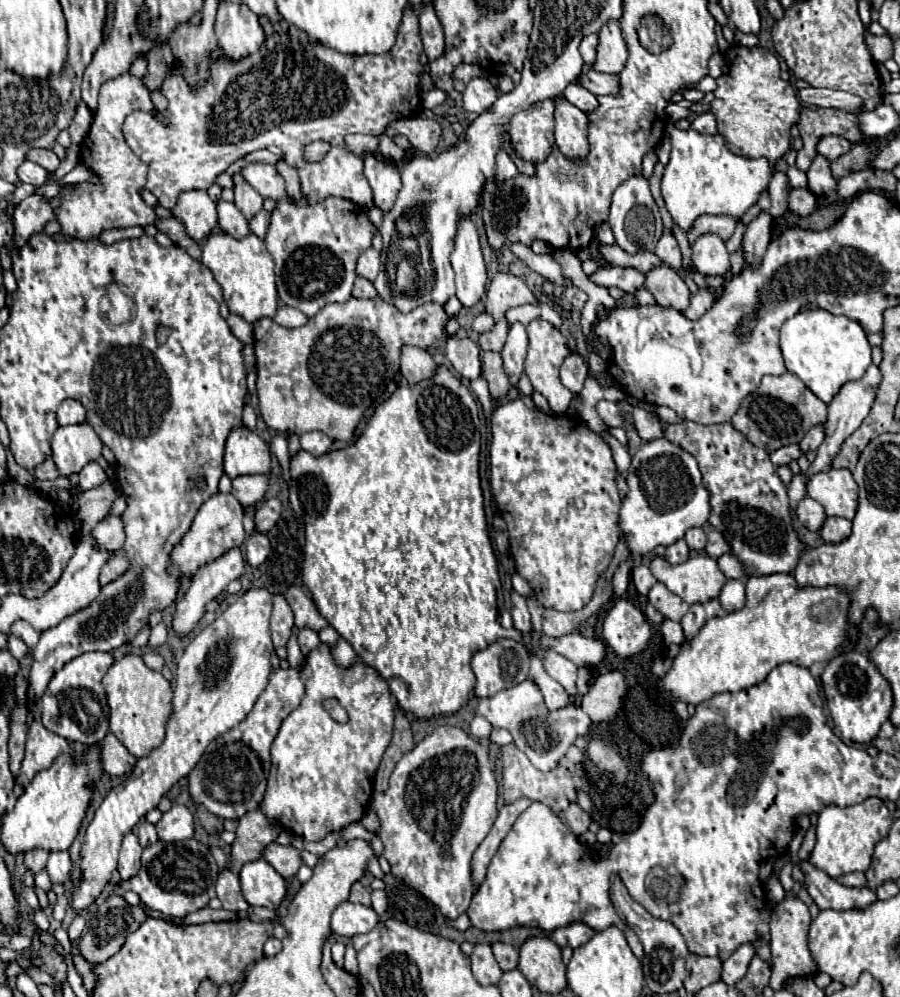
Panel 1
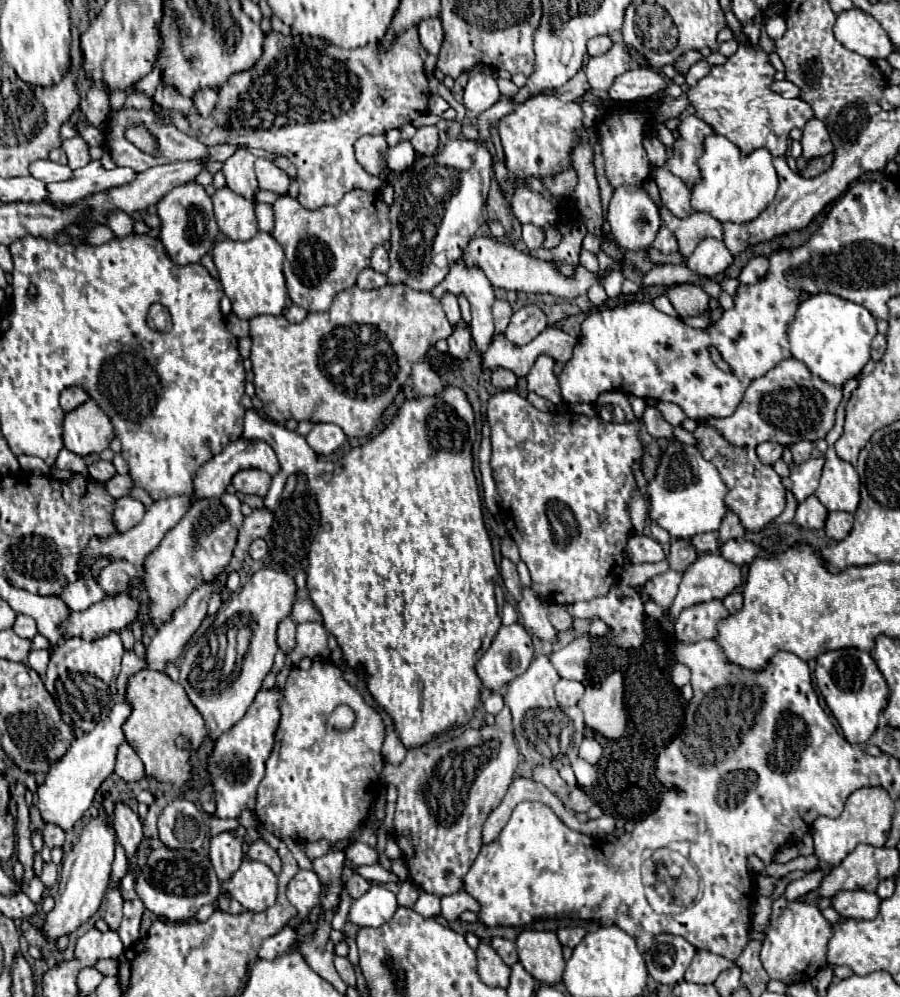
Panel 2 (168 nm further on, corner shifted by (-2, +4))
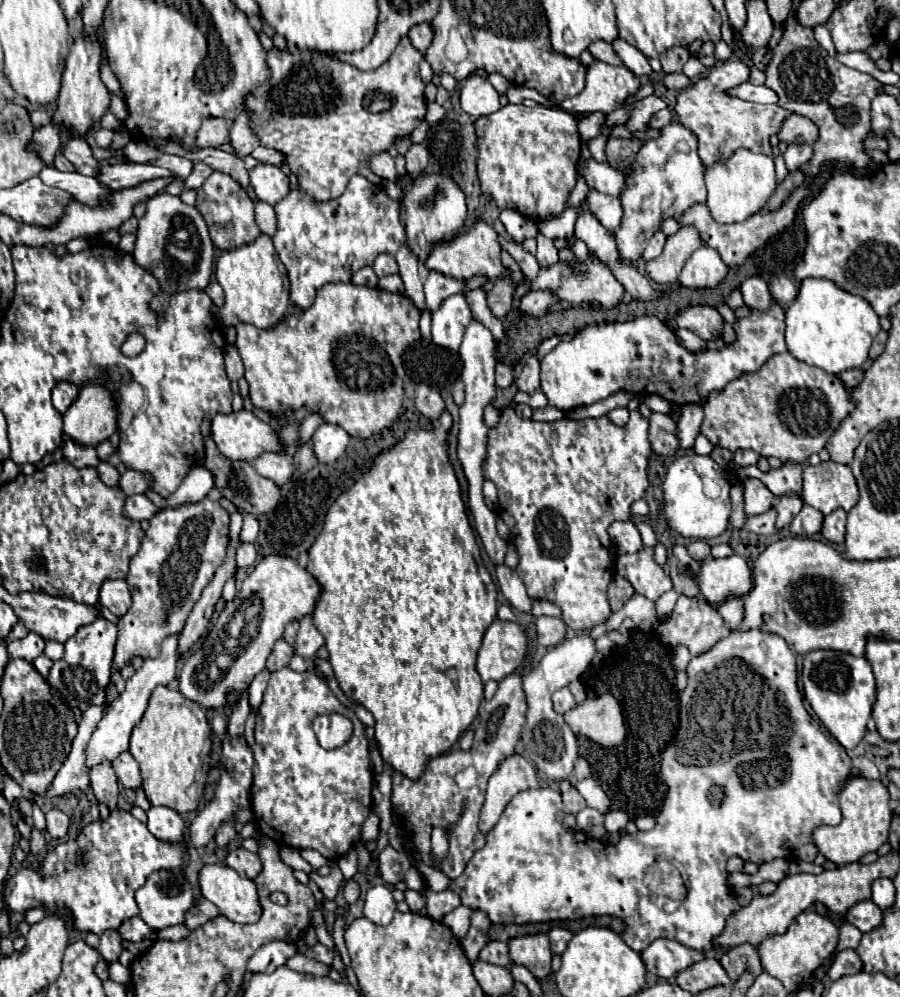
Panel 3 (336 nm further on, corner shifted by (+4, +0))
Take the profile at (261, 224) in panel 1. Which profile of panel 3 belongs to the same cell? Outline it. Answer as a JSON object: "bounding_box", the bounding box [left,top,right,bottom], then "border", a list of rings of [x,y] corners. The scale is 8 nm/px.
{"bounding_box":[256,200,276,236],"border":[[[262,200],[256,202],[256,224],[262,234],[272,236],[276,232],[276,214],[274,208]]]}

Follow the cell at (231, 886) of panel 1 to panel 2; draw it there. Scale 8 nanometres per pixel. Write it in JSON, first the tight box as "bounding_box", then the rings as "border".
{"bounding_box":[210,832,244,880],"border":[[[220,832],[210,840],[210,862],[220,880],[230,878],[244,858],[242,842],[234,832]]]}

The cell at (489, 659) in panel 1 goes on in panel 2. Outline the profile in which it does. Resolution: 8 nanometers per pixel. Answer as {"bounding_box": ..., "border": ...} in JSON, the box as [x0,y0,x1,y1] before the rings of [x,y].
{"bounding_box":[476,622,532,690],"border":[[[516,622],[498,630],[492,646],[478,660],[476,672],[488,690],[500,690],[504,684],[524,674],[532,658],[532,636]]]}

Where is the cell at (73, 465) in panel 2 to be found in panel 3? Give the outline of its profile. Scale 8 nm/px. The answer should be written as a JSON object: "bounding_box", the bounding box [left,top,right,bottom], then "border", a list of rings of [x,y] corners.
{"bounding_box":[62,442,100,468],"border":[[[66,442],[62,446],[62,454],[74,468],[90,468],[90,466],[100,464],[100,460],[96,456],[96,448],[76,446],[76,442]]]}

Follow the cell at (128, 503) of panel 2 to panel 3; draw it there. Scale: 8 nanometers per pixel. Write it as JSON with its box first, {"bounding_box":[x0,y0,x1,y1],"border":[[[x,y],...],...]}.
{"bounding_box":[124,494,156,522],"border":[[[144,494],[128,496],[124,502],[124,516],[134,522],[150,520],[154,514],[156,514],[156,506]]]}

